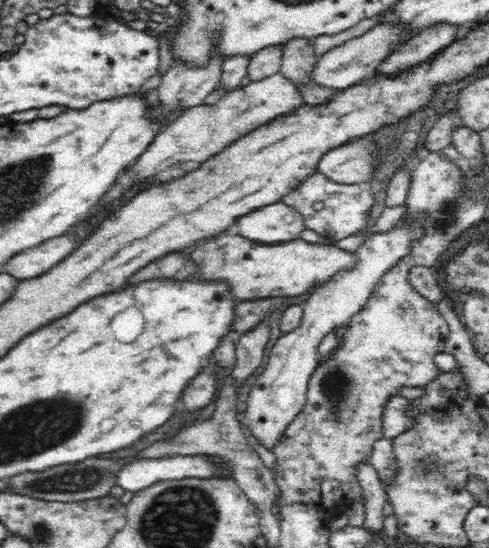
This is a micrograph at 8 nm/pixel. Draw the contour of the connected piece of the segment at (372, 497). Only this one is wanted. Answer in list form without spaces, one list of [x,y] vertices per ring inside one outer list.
[[[362,463],[358,467],[357,479],[363,490],[362,499],[366,503],[366,522],[363,526],[370,531],[382,531],[385,517],[382,508],[384,508],[387,499],[385,485],[376,475],[371,463]]]

